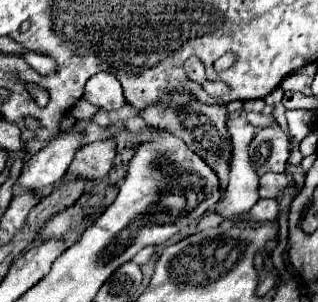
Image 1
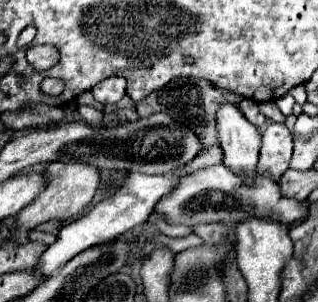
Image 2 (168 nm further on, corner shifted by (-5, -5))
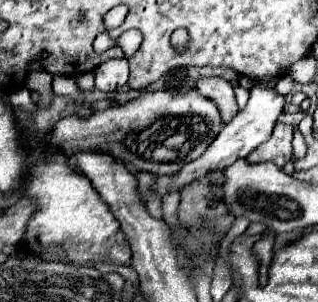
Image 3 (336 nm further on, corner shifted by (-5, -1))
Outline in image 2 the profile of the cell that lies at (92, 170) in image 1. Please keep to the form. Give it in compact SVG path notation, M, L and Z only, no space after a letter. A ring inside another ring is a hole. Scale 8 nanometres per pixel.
M53 161L47 165L47 175L49 175L49 185L47 189L33 201L29 203L29 207L25 207L25 211L21 211L19 217L19 229L17 229L17 243L25 243L27 241L27 231L37 227L39 223L45 223L49 219L71 219L75 215L79 215L93 199L95 191L99 189L99 169L95 165L89 163L59 163Z

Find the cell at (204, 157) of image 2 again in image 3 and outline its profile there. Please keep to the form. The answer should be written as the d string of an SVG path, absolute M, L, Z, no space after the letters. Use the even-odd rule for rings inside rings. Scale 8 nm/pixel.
M253 87L251 89L251 97L245 105L245 109L241 109L223 129L221 133L217 135L217 139L209 145L209 149L195 161L187 163L177 175L173 177L157 177L157 183L153 187L153 191L157 195L165 195L167 191L175 189L179 191L183 185L191 183L193 179L199 179L201 175L205 175L207 171L211 169L225 169L229 167L233 161L237 161L239 157L247 157L251 151L255 151L261 143L265 143L269 137L271 137L271 131L277 123L277 117L283 113L283 107L285 107L285 95L279 95L277 91L273 89L261 89L261 87Z

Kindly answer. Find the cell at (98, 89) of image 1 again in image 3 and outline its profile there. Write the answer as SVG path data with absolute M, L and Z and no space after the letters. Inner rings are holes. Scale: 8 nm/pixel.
M109 59L95 69L95 87L103 93L119 91L127 85L129 63L127 59Z

